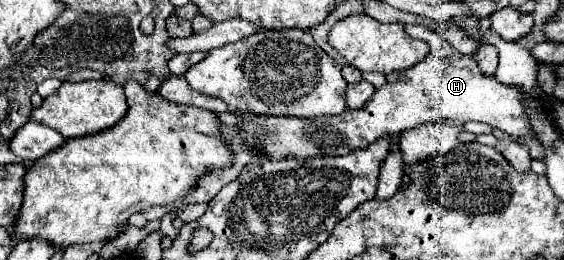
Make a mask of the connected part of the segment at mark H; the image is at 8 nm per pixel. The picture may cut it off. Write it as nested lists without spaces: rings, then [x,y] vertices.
[[[408,24],[406,28],[408,36],[416,36],[422,38],[428,46],[430,52],[424,60],[420,60],[420,64],[414,64],[412,68],[408,68],[408,72],[400,72],[400,78],[392,84],[384,84],[382,88],[378,88],[374,92],[374,96],[370,98],[370,102],[366,102],[364,108],[360,110],[346,110],[338,116],[322,116],[322,118],[286,118],[286,116],[252,116],[252,114],[242,114],[242,118],[246,120],[242,124],[242,130],[246,130],[246,144],[250,146],[258,146],[262,148],[264,154],[270,154],[272,158],[286,158],[286,156],[296,156],[296,158],[310,158],[310,156],[344,156],[356,148],[366,148],[372,142],[376,142],[382,136],[388,134],[400,134],[402,130],[408,128],[416,128],[422,124],[430,124],[430,122],[444,122],[444,120],[458,120],[458,122],[470,122],[470,120],[478,120],[478,122],[486,122],[492,128],[502,130],[504,134],[508,134],[514,140],[536,140],[536,132],[532,130],[530,122],[528,122],[528,114],[524,108],[524,100],[520,98],[520,90],[516,86],[504,86],[500,84],[494,76],[484,76],[476,64],[476,60],[472,56],[462,56],[458,54],[446,40],[442,40],[440,36],[436,36],[434,32],[430,32],[426,26],[418,26],[418,24]]]

